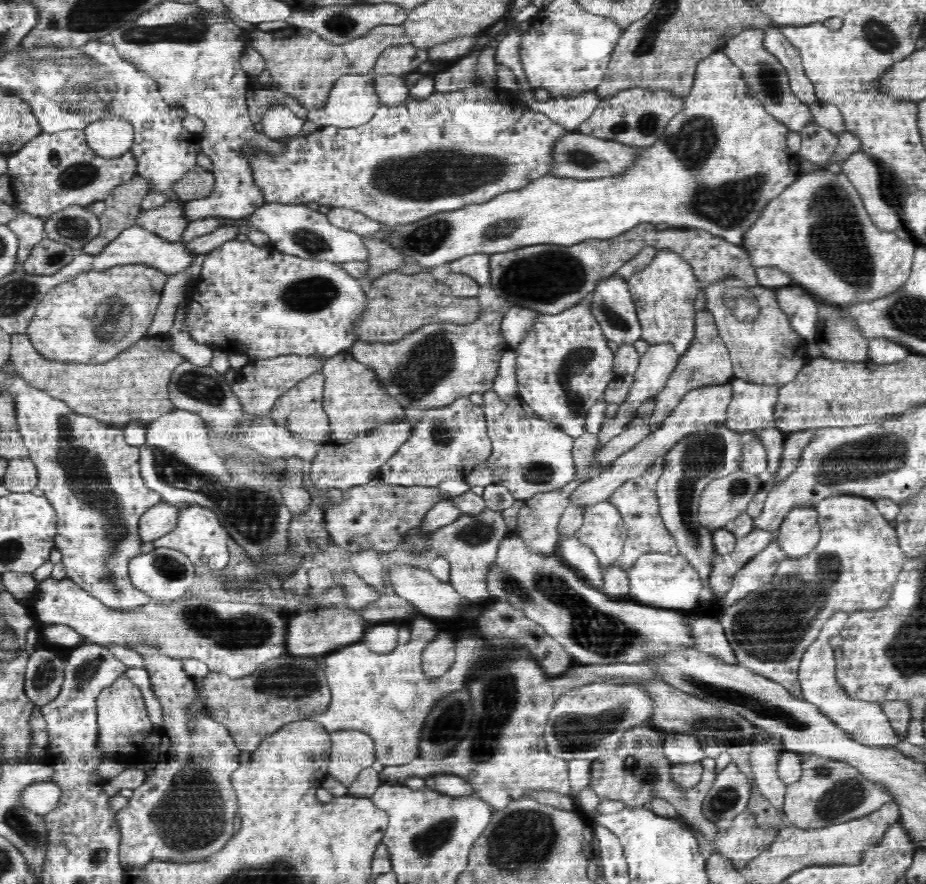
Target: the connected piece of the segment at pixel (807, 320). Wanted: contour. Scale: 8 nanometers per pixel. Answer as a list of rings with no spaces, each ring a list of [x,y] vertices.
[[[786,285],[774,289],[781,312],[788,317],[789,326],[806,342],[812,343],[816,336],[817,305],[800,285]]]

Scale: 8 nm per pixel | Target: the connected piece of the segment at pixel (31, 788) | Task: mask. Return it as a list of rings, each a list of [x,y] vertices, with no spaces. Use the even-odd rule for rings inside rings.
[[[50,781],[30,783],[20,794],[21,806],[40,816],[52,812],[59,803],[61,790]]]

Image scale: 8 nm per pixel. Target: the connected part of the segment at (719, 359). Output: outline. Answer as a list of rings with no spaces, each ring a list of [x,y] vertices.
[[[705,309],[697,311],[695,314],[694,331],[692,346],[679,358],[674,372],[655,398],[653,414],[647,422],[653,427],[664,422],[664,419],[670,416],[670,413],[678,406],[682,397],[691,390],[704,386],[724,385],[724,382],[734,380],[734,368],[732,368],[730,353],[720,339],[714,317]]]

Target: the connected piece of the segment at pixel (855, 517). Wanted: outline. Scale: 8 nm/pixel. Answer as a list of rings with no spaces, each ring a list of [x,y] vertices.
[[[832,495],[814,506],[821,530],[820,540],[811,554],[803,558],[785,558],[769,582],[755,592],[737,600],[720,613],[726,638],[738,659],[753,673],[781,684],[796,698],[802,698],[798,670],[806,648],[819,638],[820,630],[836,611],[876,610],[886,606],[893,586],[908,560],[900,548],[897,529],[880,514],[876,503],[860,495]]]

